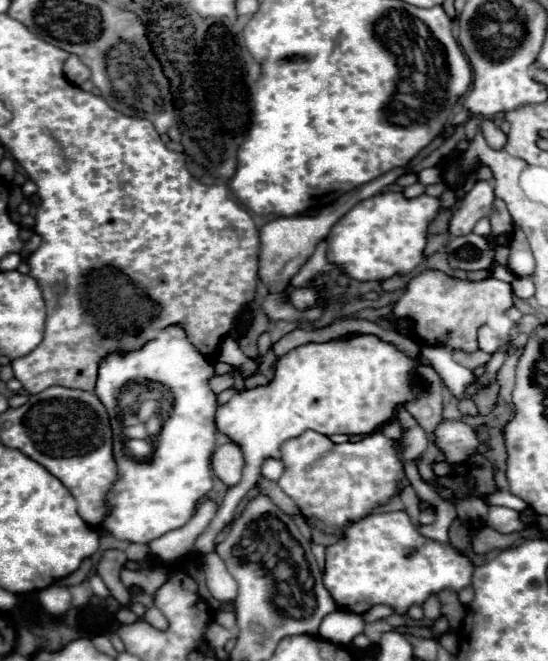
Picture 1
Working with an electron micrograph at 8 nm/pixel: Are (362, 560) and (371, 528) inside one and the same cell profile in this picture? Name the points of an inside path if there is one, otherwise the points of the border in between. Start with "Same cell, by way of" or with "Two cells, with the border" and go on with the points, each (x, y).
Same cell, by way of (372, 545)

